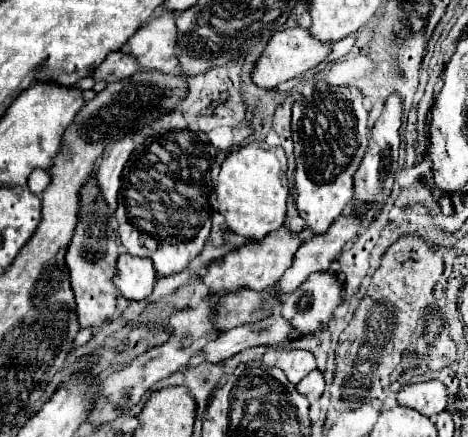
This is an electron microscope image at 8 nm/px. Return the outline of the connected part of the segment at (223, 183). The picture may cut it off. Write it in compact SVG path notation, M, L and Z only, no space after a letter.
M265 141L247 143L229 153L217 177L219 213L223 213L227 229L245 239L263 239L269 231L279 229L285 219L287 157L281 147L269 147Z

